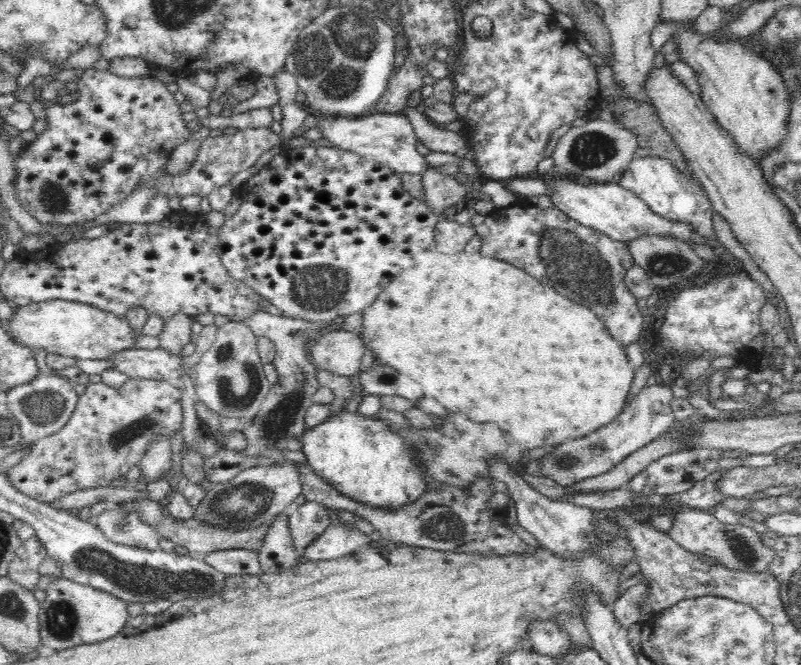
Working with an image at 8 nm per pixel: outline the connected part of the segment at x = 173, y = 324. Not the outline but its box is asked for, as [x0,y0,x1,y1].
[159,313,193,355]

